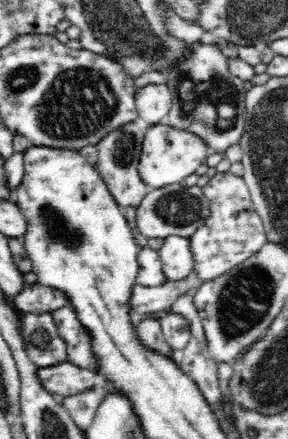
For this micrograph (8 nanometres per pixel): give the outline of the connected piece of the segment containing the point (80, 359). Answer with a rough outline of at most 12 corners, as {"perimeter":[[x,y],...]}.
{"perimeter":[[72,306],[51,315],[67,360],[95,372],[91,338]]}

